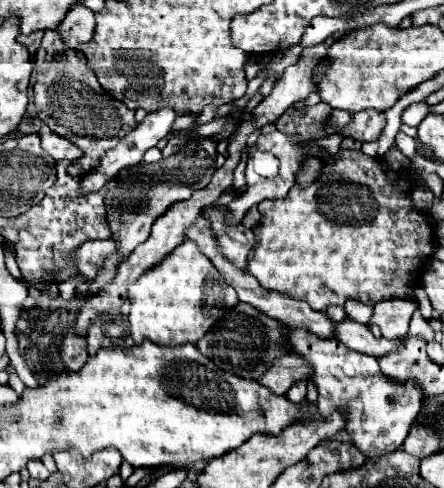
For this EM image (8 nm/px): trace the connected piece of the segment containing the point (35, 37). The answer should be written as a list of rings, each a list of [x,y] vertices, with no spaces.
[[[31,32],[29,36],[19,36],[19,42],[23,44],[23,46],[27,46],[27,50],[29,50],[29,54],[31,54],[31,58],[35,56],[35,52],[37,52],[37,48],[39,48],[39,44],[41,44],[41,38],[43,38],[43,32]]]

